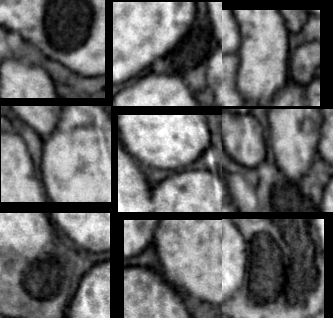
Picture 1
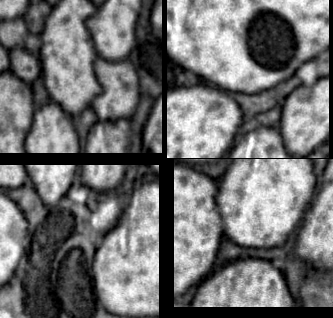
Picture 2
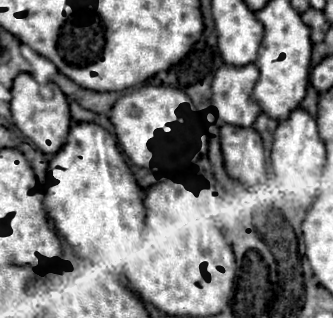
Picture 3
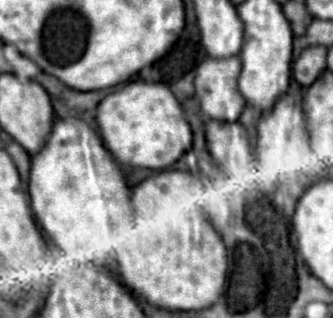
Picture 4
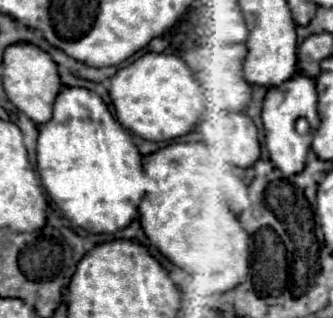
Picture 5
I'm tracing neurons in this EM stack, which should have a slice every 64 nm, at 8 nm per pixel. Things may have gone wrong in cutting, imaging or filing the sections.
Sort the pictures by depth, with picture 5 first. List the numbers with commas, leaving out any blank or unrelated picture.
5, 1, 4, 3, 2

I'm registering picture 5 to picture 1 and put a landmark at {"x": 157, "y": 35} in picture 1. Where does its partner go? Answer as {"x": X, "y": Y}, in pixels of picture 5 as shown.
{"x": 154, "y": 16}

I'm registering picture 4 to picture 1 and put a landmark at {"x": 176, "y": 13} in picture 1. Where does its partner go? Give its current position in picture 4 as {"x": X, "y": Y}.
{"x": 165, "y": 19}

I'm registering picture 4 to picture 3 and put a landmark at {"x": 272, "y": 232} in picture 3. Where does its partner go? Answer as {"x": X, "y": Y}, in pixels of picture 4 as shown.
{"x": 262, "y": 225}

